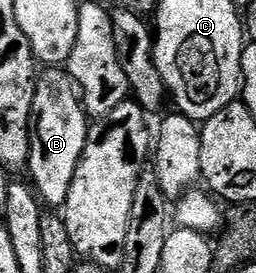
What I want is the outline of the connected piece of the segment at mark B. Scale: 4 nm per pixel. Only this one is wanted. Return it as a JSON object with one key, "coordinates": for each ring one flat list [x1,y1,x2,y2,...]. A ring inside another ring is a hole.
{"coordinates":[[58,65,43,71,46,72,43,75,41,72,36,79,30,110,32,126,28,175,34,178,32,187,39,200,47,208,62,209,66,206,68,189,72,189,72,177,76,177,78,162,84,153,90,129,86,108,82,106,74,80]]}

